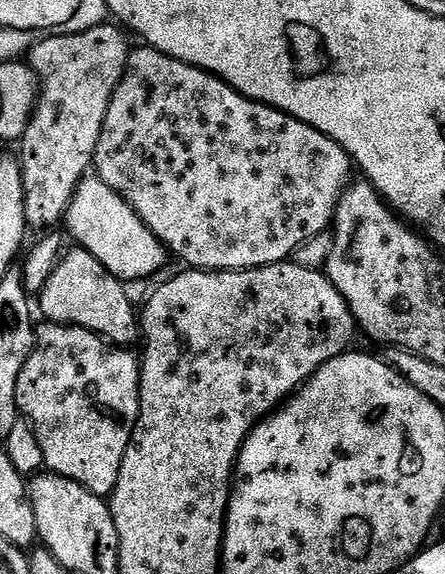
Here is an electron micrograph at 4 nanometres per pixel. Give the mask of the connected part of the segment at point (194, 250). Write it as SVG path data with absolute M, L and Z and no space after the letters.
M148 46L134 47L129 54L119 86L111 98L111 106L107 110L107 118L103 122L103 130L99 134L99 146L95 146L93 168L95 174L107 184L135 210L142 222L159 238L159 242L170 253L173 252L182 260L182 265L203 272L238 272L244 268L262 268L272 264L284 264L292 257L293 251L307 242L307 238L315 238L315 234L326 231L332 225L333 214L341 193L350 183L349 168L351 161L346 152L334 140L324 136L319 130L299 122L278 108L269 108L243 94L236 92L230 84L225 84L218 76L204 72L190 64L179 62L167 54Z

